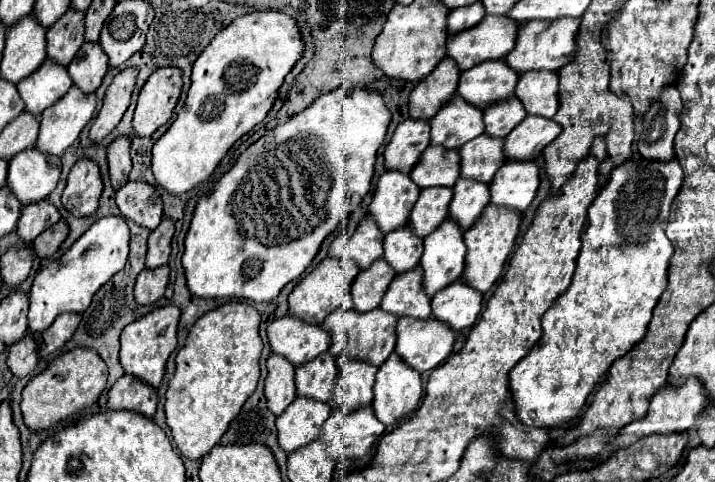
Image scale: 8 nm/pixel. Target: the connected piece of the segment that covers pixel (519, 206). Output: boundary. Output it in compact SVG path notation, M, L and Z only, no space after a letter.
M506 160L490 182L492 204L524 212L540 186L540 166L534 160Z

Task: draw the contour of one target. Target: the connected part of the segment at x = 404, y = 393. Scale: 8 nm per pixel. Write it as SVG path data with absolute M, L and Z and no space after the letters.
M392 352L392 356L380 366L380 372L376 374L372 402L376 418L386 426L394 426L416 410L420 398L420 372L412 370L412 366L406 362L400 362L400 356Z

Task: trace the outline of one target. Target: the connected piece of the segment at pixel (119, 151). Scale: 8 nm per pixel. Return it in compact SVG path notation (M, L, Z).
M118 136L108 148L108 164L110 164L110 178L116 188L128 182L128 174L132 170L132 158L130 158L130 138Z

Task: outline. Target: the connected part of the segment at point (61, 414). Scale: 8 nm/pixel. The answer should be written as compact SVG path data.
M72 348L70 352L64 352L56 356L46 370L36 374L22 390L22 414L24 422L30 430L40 432L46 430L60 420L96 404L100 398L102 390L106 388L106 378L108 378L108 368L104 360L94 354L94 350L88 348Z

